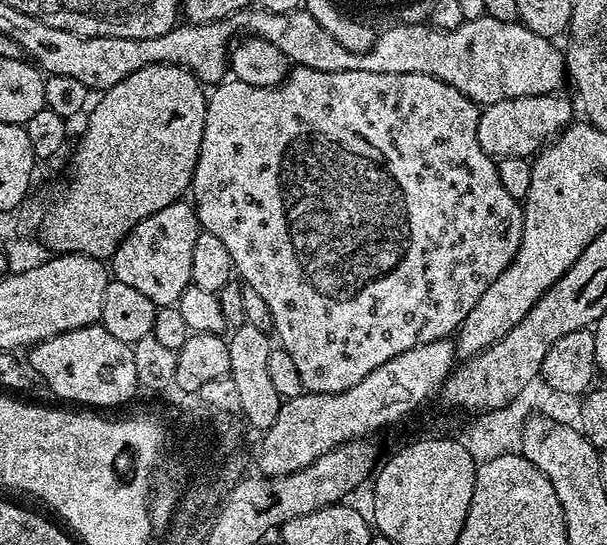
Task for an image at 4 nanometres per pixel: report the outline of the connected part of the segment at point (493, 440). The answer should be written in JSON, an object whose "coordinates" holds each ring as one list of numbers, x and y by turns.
{"coordinates":[[538,377,516,396,516,400,510,401,503,409,492,409,488,413,473,417,462,434,459,433,458,439,464,445,466,454,472,456,477,465,482,465,497,456,515,453,521,447,523,424,533,415,543,414,557,423,566,424,568,428,582,431,581,403,581,395,557,391]]}

